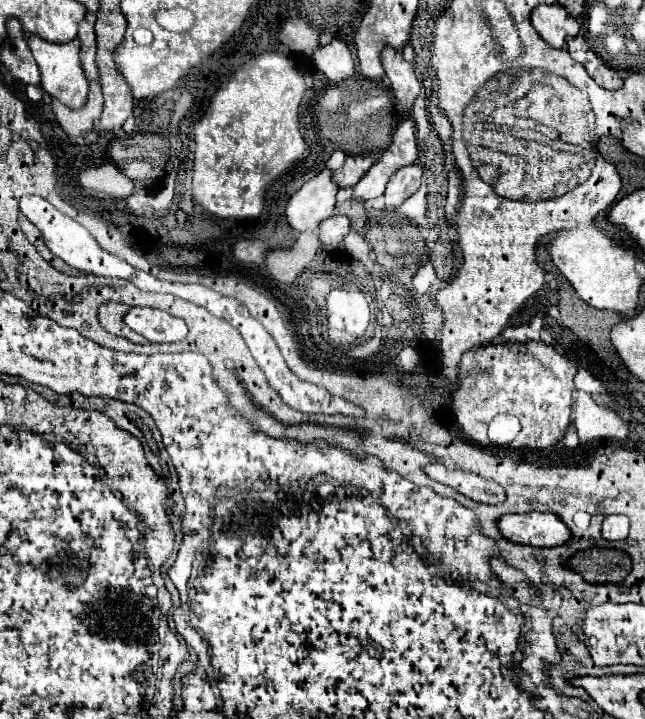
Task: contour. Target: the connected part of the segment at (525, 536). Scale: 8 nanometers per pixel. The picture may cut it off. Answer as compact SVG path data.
M550 512L538 514L504 514L496 522L500 534L514 544L560 546L570 542L570 530Z

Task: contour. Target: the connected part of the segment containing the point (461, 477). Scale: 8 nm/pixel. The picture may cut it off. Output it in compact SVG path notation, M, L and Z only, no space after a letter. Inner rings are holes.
M430 462L428 466L424 466L424 472L432 480L446 484L476 502L498 504L504 500L504 490L496 482L486 480L482 476L476 476L472 472L466 472L460 468L446 468L442 462Z

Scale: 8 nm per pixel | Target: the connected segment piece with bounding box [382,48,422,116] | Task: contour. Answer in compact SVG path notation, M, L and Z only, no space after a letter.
M386 48L382 52L382 64L384 64L386 76L392 82L396 110L400 116L406 116L412 110L414 100L422 88L414 74L414 66L410 62L406 62L398 50L392 50L392 48Z

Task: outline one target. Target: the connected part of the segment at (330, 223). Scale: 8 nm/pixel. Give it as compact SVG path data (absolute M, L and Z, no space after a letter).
M330 216L324 222L320 222L320 240L322 244L336 246L344 240L344 236L350 232L350 222L344 216Z

